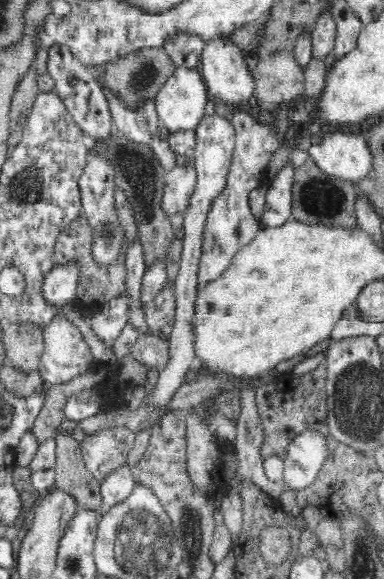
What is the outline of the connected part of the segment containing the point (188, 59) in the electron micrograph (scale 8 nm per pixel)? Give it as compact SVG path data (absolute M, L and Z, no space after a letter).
M176 35L164 45L168 59L176 68L195 69L204 57L205 42L200 41L193 35Z

